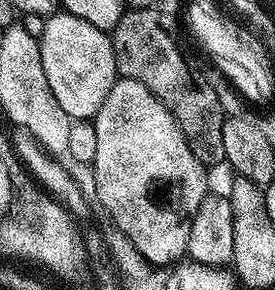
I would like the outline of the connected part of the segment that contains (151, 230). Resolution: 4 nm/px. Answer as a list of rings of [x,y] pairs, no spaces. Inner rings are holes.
[[[118,78],[113,84],[111,93],[107,93],[107,101],[103,101],[103,105],[99,109],[99,113],[94,115],[91,122],[95,125],[96,152],[95,161],[91,164],[93,171],[93,187],[97,190],[97,199],[101,202],[101,207],[106,211],[108,218],[112,223],[117,225],[131,239],[133,245],[143,257],[147,259],[154,268],[168,268],[170,265],[176,264],[178,261],[184,260],[187,255],[187,241],[191,237],[191,221],[193,215],[199,209],[199,205],[203,201],[203,197],[210,194],[209,179],[207,169],[195,157],[195,153],[191,153],[191,149],[187,145],[187,141],[183,137],[183,133],[179,129],[179,125],[175,121],[175,117],[171,117],[169,110],[163,106],[155,97],[155,93],[151,93],[151,89],[147,89],[147,85],[143,85],[134,79]]]

